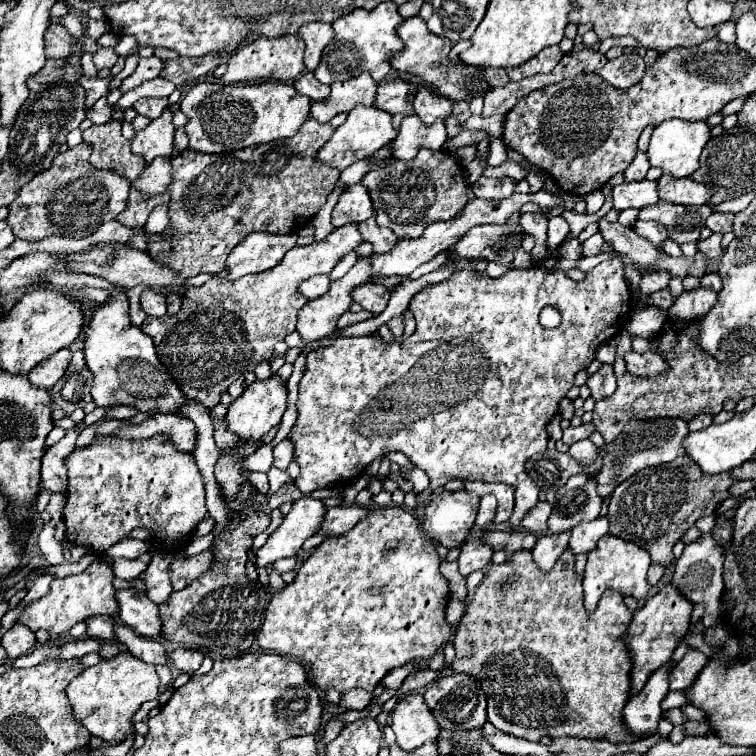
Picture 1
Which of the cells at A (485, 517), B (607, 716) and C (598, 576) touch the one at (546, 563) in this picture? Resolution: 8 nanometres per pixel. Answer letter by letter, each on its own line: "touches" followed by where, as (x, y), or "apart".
A: apart
B: touches (540, 567)
C: apart

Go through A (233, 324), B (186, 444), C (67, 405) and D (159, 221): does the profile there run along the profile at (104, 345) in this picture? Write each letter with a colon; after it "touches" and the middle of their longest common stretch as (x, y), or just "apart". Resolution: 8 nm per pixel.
A: touches (162, 363)
B: touches (168, 413)
C: touches (91, 374)
D: apart

